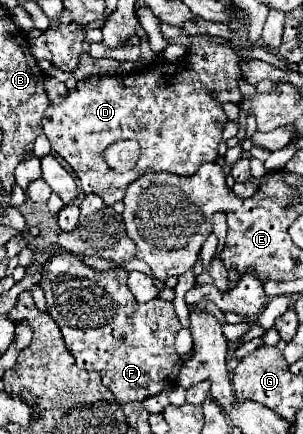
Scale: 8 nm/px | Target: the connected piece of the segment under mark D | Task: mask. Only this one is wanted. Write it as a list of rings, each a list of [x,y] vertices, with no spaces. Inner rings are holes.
[[[161,23],[161,33],[169,43],[183,45],[187,49],[185,57],[171,63],[171,61],[157,61],[147,63],[135,73],[113,73],[113,75],[93,75],[85,81],[79,81],[75,89],[59,105],[51,105],[49,111],[43,115],[43,133],[53,145],[53,151],[63,157],[69,167],[75,171],[81,187],[85,193],[97,193],[107,205],[115,205],[123,201],[123,195],[137,179],[147,171],[167,171],[175,175],[195,175],[201,163],[213,163],[217,159],[217,145],[221,141],[223,127],[227,123],[227,115],[223,111],[223,103],[241,103],[243,93],[239,91],[241,81],[241,57],[231,45],[223,45],[213,41],[207,35],[185,35],[179,27],[169,23]],[[209,89],[215,91],[215,99],[209,97]],[[121,139],[135,139],[141,145],[141,157],[137,165],[127,173],[111,171],[105,165],[103,151],[115,141]]]

